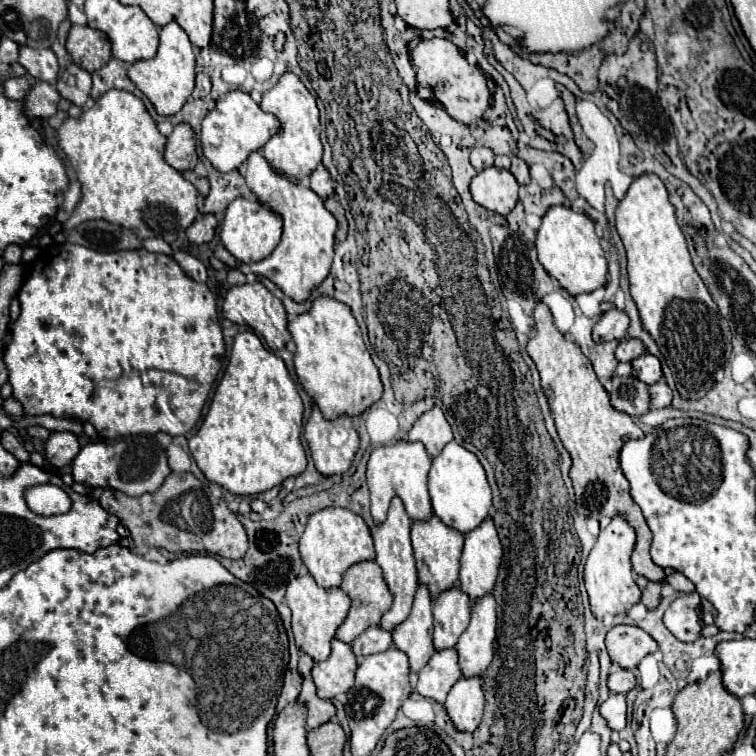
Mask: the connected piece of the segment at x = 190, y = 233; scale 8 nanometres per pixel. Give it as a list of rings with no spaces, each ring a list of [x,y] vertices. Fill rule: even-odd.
[[[204,214],[198,220],[194,220],[194,224],[186,230],[186,236],[194,244],[204,244],[204,242],[212,240],[216,226],[218,226],[216,216],[214,214]]]

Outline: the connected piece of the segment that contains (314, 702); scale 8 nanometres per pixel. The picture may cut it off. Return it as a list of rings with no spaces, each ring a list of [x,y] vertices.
[[[304,680],[302,684],[302,692],[296,698],[298,702],[302,702],[308,708],[308,718],[306,718],[306,728],[318,728],[320,724],[328,722],[334,716],[334,704],[330,700],[320,700],[316,696],[316,686],[312,684],[312,680]]]

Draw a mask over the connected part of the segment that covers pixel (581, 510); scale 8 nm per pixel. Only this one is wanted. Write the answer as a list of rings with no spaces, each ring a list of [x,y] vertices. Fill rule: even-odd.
[[[538,302],[534,310],[536,320],[536,336],[530,338],[526,352],[534,360],[538,372],[540,372],[540,384],[546,394],[558,438],[562,446],[568,450],[572,458],[570,466],[570,480],[574,486],[574,498],[576,498],[576,512],[582,516],[592,518],[604,518],[604,516],[622,516],[636,532],[636,546],[632,554],[632,568],[636,574],[648,578],[650,582],[664,582],[670,584],[678,592],[694,592],[692,582],[686,576],[680,574],[666,574],[660,566],[656,566],[648,554],[652,532],[640,512],[640,508],[632,502],[628,494],[628,480],[624,478],[620,464],[618,464],[618,452],[626,440],[642,438],[644,432],[634,424],[634,420],[624,414],[616,412],[610,406],[608,392],[598,382],[592,364],[588,358],[580,352],[578,344],[568,340],[564,334],[560,334],[552,322],[552,314],[546,304]]]

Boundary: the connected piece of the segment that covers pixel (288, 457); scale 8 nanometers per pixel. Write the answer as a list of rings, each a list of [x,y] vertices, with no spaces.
[[[240,332],[234,338],[232,354],[226,372],[214,392],[210,410],[200,426],[200,430],[188,440],[190,453],[194,456],[202,474],[226,488],[236,496],[256,496],[274,486],[280,486],[290,476],[300,476],[306,470],[306,454],[300,442],[302,434],[302,414],[304,406],[296,384],[292,382],[286,364],[274,352],[266,350],[256,334]]]

